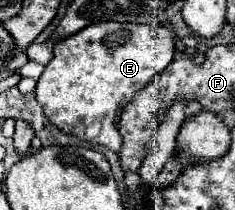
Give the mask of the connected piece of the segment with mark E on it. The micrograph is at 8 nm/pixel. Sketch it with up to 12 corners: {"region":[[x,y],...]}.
{"region":[[99,22],[37,80],[65,134],[121,148],[119,118],[173,60],[159,24]]}

